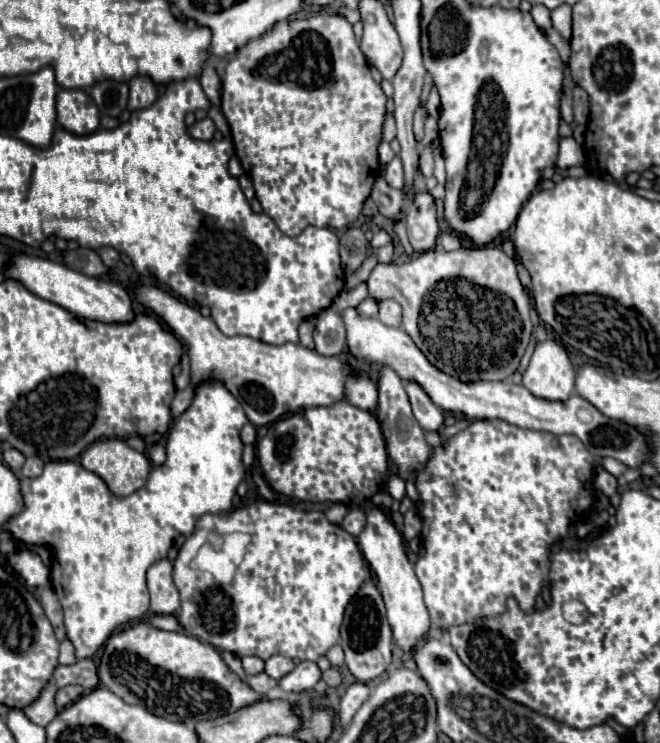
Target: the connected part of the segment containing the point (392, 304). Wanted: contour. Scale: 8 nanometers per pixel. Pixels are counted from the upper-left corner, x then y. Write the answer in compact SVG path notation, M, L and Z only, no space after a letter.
M382 300L378 318L388 326L400 326L402 324L402 306L396 300Z

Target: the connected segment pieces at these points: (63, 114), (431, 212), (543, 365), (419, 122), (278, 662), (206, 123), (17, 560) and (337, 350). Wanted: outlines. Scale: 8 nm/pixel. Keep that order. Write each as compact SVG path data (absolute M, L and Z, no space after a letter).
M58 90L56 112L58 124L72 134L86 136L100 128L98 108L86 90Z
M422 192L414 198L414 204L408 208L408 240L416 252L428 252L436 246L438 220L436 206L428 192Z
M554 340L540 342L522 376L522 384L536 398L564 402L574 392L574 372L566 350Z
M420 104L414 112L414 134L416 134L416 140L422 138L424 134L424 120L428 118L428 112L426 112L426 104Z
M272 656L266 660L266 674L274 680L280 680L282 676L286 676L290 670L294 670L294 662L290 658L284 658L284 656Z
M204 118L200 122L196 122L192 128L190 128L190 134L198 140L211 140L216 132L216 124L210 120L210 118Z
M20 550L10 556L10 564L26 580L28 586L34 588L50 586L50 568L48 564L44 564L40 554L30 550Z
M326 308L318 314L318 324L314 330L316 352L322 356L338 356L346 346L346 328L344 320L332 308Z

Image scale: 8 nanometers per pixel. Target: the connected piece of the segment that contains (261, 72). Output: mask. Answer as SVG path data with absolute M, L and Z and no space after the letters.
M318 14L310 18L298 18L298 20L280 20L272 26L272 30L260 38L252 38L242 48L236 50L236 56L226 64L224 78L222 78L222 112L230 124L232 140L236 148L236 156L240 158L240 164L244 172L250 176L256 198L262 204L262 210L274 220L274 224L286 234L286 236L298 236L306 226L318 226L318 228L338 228L338 220L358 220L362 214L362 206L366 198L370 196L372 184L376 180L378 172L378 144L382 136L382 122L386 116L386 96L380 88L380 84L372 78L370 66L366 64L366 58L362 56L352 24L342 16L330 16L330 14Z

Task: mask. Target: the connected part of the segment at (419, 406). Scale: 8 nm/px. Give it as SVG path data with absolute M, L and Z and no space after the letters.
M408 382L406 384L406 392L408 392L410 404L412 404L412 412L414 412L416 420L420 422L420 426L424 430L428 430L428 432L438 432L442 428L442 424L444 424L442 410L436 408L432 404L432 400L428 400L426 392L418 384Z

